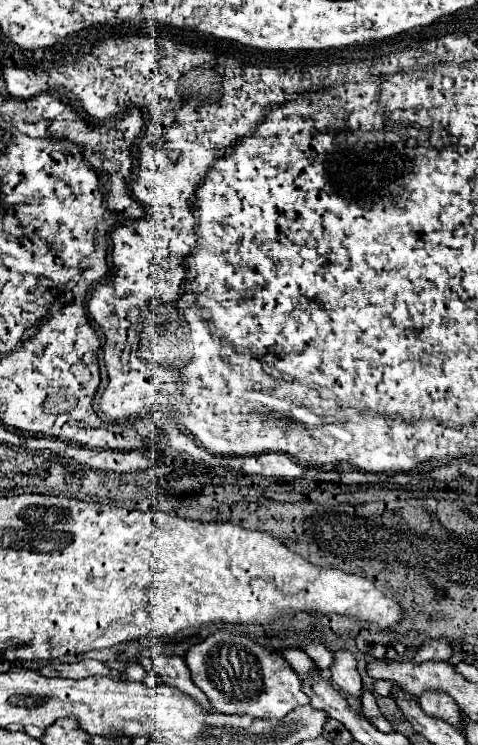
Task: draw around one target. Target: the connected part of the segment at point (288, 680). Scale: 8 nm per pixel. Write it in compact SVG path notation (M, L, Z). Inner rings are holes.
M214 632L204 642L192 646L186 652L184 660L192 672L192 682L208 696L216 712L238 714L238 716L246 714L250 718L284 718L296 706L308 704L308 696L302 692L300 678L296 676L292 666L288 666L288 662L280 654L262 648L260 644L252 642L248 636L238 636L230 632Z

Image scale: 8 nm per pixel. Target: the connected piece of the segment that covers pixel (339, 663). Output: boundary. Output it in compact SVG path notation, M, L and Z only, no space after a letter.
M336 652L334 664L330 666L330 676L338 684L338 688L354 698L360 698L362 694L362 680L356 672L356 658L352 652Z

